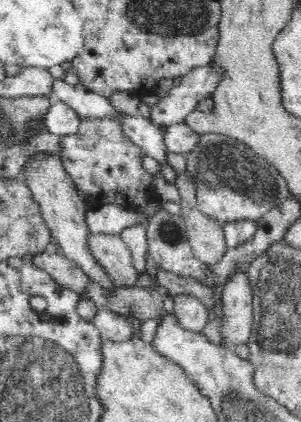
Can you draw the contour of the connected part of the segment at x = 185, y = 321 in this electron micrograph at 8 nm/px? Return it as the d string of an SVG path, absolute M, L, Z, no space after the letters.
M187 294L174 296L173 313L183 329L193 332L205 332L209 327L207 307L195 296Z

